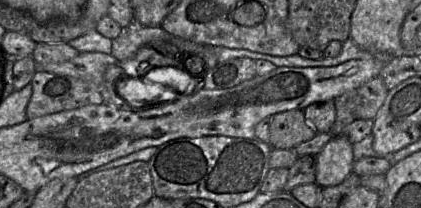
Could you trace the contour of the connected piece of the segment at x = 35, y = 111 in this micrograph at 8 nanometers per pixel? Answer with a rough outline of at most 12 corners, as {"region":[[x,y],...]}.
{"region":[[37,70],[28,120],[104,102],[96,86]]}

